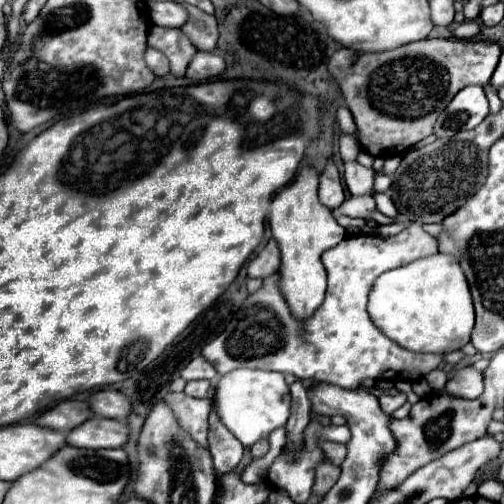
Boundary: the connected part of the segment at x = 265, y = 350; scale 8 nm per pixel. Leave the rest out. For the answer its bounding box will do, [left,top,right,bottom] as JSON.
[201,224,443,390]

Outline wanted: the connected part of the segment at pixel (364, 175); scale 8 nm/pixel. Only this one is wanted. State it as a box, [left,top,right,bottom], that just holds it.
[345,162,375,196]

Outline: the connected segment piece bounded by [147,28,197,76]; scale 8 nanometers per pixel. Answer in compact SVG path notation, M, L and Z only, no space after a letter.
M151 28L147 42L149 42L149 46L155 46L155 48L163 50L163 54L167 54L167 58L171 62L171 72L177 76L185 74L187 62L197 52L193 42L181 32L181 28L167 28L167 30Z

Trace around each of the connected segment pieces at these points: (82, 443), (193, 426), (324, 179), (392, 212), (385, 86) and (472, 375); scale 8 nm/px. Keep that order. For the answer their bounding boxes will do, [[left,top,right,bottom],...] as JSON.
[[67,416,129,450],[165,394,211,448],[319,162,345,210],[375,194,397,216],[329,38,501,158],[445,368,483,398]]

